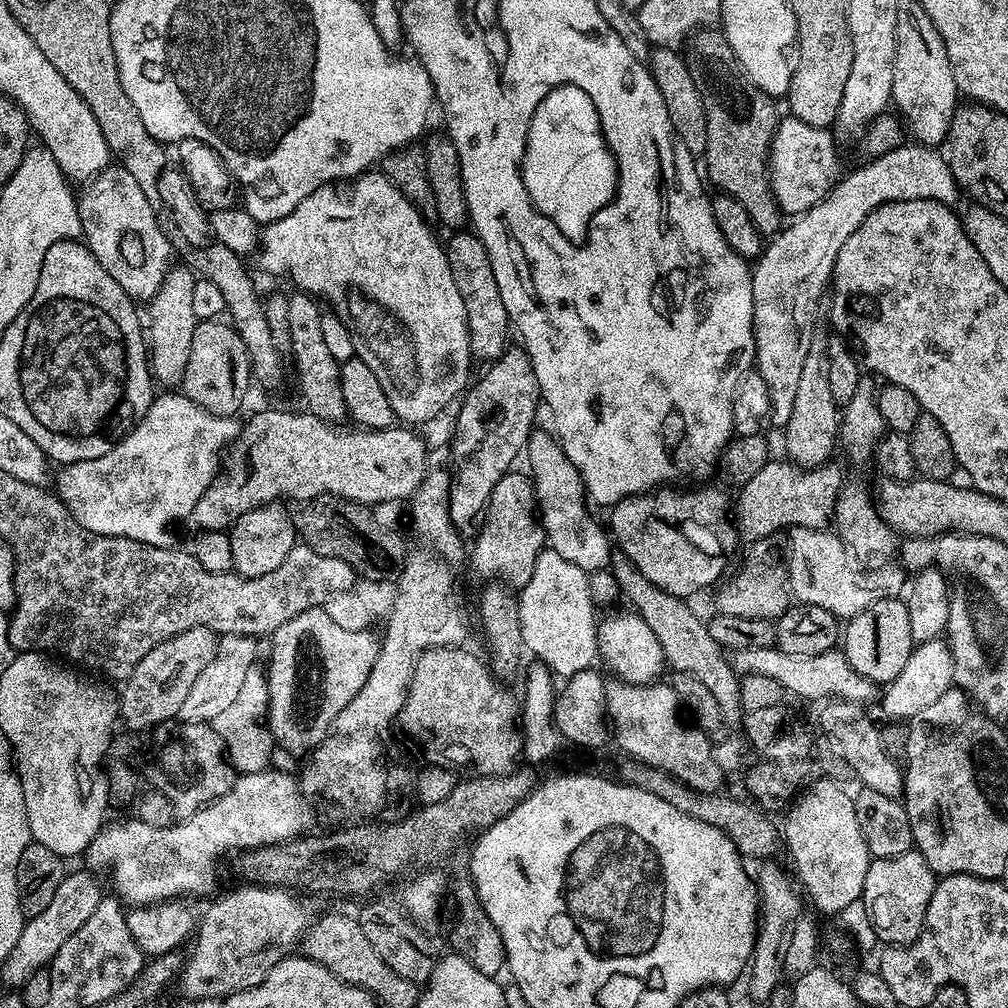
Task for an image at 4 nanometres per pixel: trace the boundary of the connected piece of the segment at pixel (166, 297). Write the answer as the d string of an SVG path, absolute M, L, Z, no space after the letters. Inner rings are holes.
M187 266L169 267L158 294L149 301L146 318L146 340L149 349L150 371L164 388L176 388L183 383L186 365L190 360L191 339L199 319L194 314L193 293L197 277ZM149 324L149 328L148 328Z

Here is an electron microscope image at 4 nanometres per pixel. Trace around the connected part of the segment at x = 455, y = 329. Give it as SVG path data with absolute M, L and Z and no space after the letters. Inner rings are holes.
M369 170L347 186L314 190L293 212L267 225L258 241L262 271L272 276L288 275L300 287L297 289L328 299L327 307L352 335L356 357L382 382L397 421L412 426L434 419L470 384L466 306L462 306L458 286L454 286L445 245L432 237L423 219L427 220L383 171Z

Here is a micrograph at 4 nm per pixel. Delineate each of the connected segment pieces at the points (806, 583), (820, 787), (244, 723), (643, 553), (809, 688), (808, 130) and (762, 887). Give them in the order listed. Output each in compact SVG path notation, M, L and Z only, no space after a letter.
M792 526L786 534L786 584L791 597L799 605L829 610L837 619L847 620L878 600L895 599L905 591L908 578L905 578L906 572L901 565L880 562L878 566L862 568L859 557L849 551L840 536L829 529Z
M818 778L811 781L794 799L796 799L786 818L786 828L782 830L786 834L786 842L790 848L792 858L796 864L796 870L800 876L801 882L804 884L809 896L812 898L813 904L824 914L834 914L834 916L839 915L844 911L847 906L852 904L852 902L861 899L863 897L865 880L866 880L866 870L872 861L872 857L869 854L869 848L866 846L864 837L862 836L861 827L858 826L857 812L854 810L854 798L851 793L846 793L846 791L841 785L836 781L829 780L827 778Z
M259 663L250 666L234 703L218 714L214 727L228 752L233 773L264 772L273 763L274 741L272 731L268 729L268 674Z
M660 486L643 496L627 496L610 508L610 536L615 547L638 569L642 578L648 578L654 586L658 586L658 590L666 590L666 594L681 598L692 598L695 592L710 587L712 583L715 585L721 579L724 555L728 547L738 540L737 529L730 519L730 496L728 500L727 494L720 488L692 487L696 488L683 492L680 486Z
M754 646L753 648L737 648L731 653L730 663L733 672L740 676L750 674L766 674L774 678L793 697L805 696L808 700L816 700L819 696L849 700L857 706L868 706L873 699L868 696L868 686L872 681L867 680L844 657L843 651L819 652L818 654L786 654L778 647Z
M791 114L785 116L772 133L772 147L768 150L768 182L781 213L788 215L789 212L789 217L795 218L823 200L833 187L837 179L836 144L832 141L831 131L806 126L806 122Z
M768 864L758 876L758 935L756 951L750 961L749 988L752 999L756 1002L767 1002L770 994L785 979L784 952L787 950L788 939L794 930L795 922L802 915L800 900L788 881L788 876L776 864Z

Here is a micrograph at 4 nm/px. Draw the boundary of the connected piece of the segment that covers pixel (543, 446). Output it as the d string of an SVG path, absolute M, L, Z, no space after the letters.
M540 428L533 429L525 444L524 456L528 458L528 472L547 547L589 574L605 571L611 565L611 539L586 510L588 499L584 480L577 467L566 458L555 435Z

